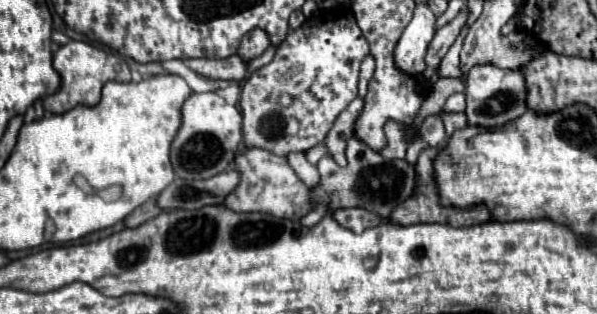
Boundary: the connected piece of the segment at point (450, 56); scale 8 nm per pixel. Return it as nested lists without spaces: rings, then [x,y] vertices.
[[[467,27],[461,31],[459,39],[457,39],[455,45],[447,51],[447,55],[441,59],[441,63],[439,63],[439,67],[437,67],[437,71],[439,71],[441,77],[443,77],[443,75],[447,75],[447,77],[457,77],[457,79],[463,77],[463,71],[461,71],[461,67],[459,67],[459,63],[461,63],[461,61],[459,61],[459,51],[461,51],[461,43],[463,43],[465,33],[467,33]]]

